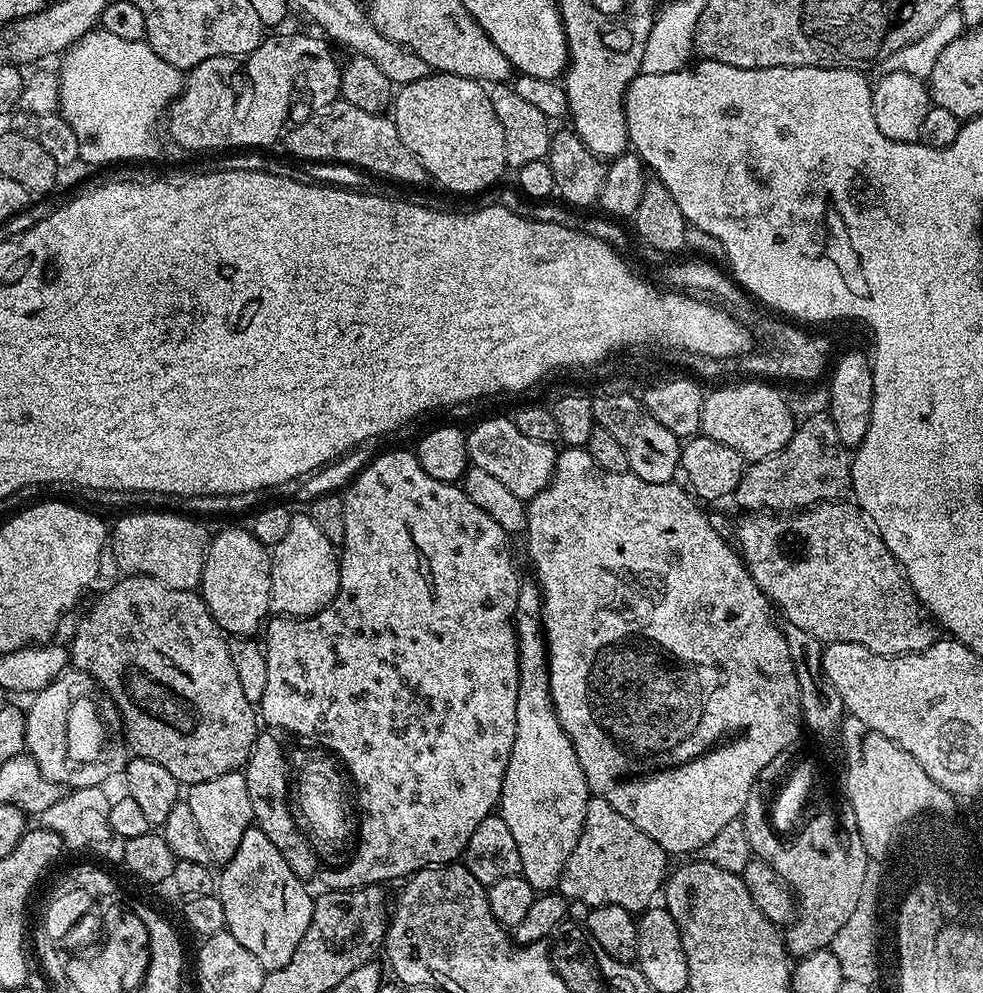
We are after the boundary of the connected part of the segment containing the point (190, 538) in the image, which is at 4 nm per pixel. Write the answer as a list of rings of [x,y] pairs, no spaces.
[[[132,512],[111,525],[110,556],[112,552],[121,573],[149,576],[174,590],[199,589],[210,532],[196,521],[199,519],[177,512]]]

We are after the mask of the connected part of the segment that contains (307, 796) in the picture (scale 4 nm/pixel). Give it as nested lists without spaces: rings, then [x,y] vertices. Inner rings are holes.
[[[330,756],[314,758],[304,763],[300,772],[295,773],[292,786],[292,816],[296,825],[307,837],[309,844],[315,850],[321,863],[329,867],[339,867],[347,861],[346,850],[353,847],[356,838],[356,816],[352,814],[344,794],[344,779],[337,761]]]

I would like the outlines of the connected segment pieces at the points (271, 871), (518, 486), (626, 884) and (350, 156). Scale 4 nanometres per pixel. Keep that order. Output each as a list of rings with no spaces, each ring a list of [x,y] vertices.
[[[255,826],[242,834],[242,842],[234,858],[218,872],[218,895],[224,911],[224,927],[266,970],[281,968],[294,958],[306,926],[312,917],[313,893],[308,893],[305,881],[298,879],[294,870],[286,866],[286,858]]]
[[[492,416],[481,424],[476,424],[467,433],[468,459],[471,467],[487,470],[506,490],[518,494],[522,501],[529,501],[552,481],[556,465],[557,449],[546,442],[534,442],[518,430],[515,419],[504,416]]]
[[[593,795],[583,813],[584,829],[578,838],[578,846],[574,846],[574,854],[570,854],[560,875],[560,895],[569,901],[581,899],[591,909],[622,906],[633,914],[643,913],[666,883],[670,872],[669,853],[664,852],[654,838],[642,834],[630,818],[622,818],[622,814],[601,796]]]
[[[343,98],[313,113],[309,120],[302,121],[292,133],[289,131],[283,137],[282,144],[288,147],[290,155],[300,160],[333,160],[336,164],[353,164],[356,168],[365,168],[376,176],[385,176],[400,184],[429,183],[430,177],[422,162],[418,162],[418,158],[402,146],[396,124],[387,115],[358,110],[358,106]]]

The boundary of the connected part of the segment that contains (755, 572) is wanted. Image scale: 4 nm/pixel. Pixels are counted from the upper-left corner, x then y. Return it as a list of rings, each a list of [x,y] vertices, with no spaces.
[[[844,503],[813,504],[807,510],[788,510],[780,515],[773,514],[768,510],[756,510],[751,514],[744,514],[744,517],[737,524],[735,521],[734,536],[736,532],[737,538],[740,539],[738,552],[748,566],[748,572],[754,578],[756,585],[760,587],[760,593],[767,596],[779,611],[780,608],[784,611],[785,617],[783,619],[787,623],[798,626],[798,630],[806,630],[806,634],[818,638],[825,645],[854,642],[866,646],[866,650],[870,650],[874,654],[882,654],[883,656],[905,656],[907,652],[926,650],[938,638],[937,625],[930,619],[929,613],[920,607],[920,602],[917,600],[914,590],[908,586],[908,580],[904,577],[904,572],[894,558],[894,554],[890,554],[886,542],[882,542],[882,538],[876,535],[859,507],[853,506],[851,503],[849,503],[850,505]]]

